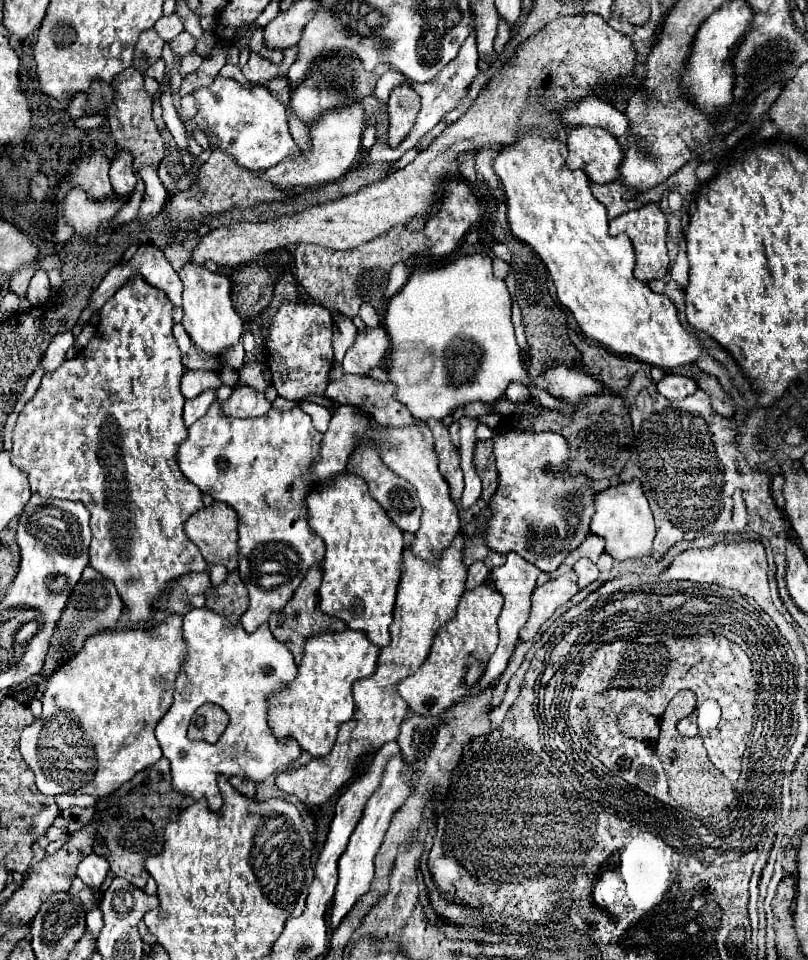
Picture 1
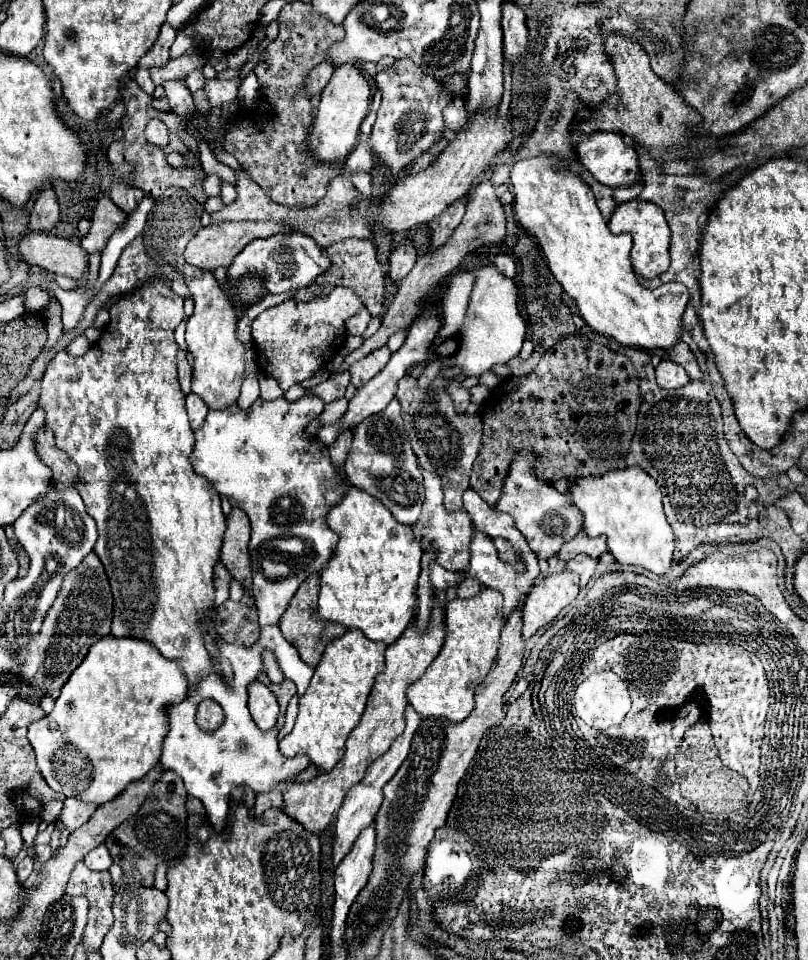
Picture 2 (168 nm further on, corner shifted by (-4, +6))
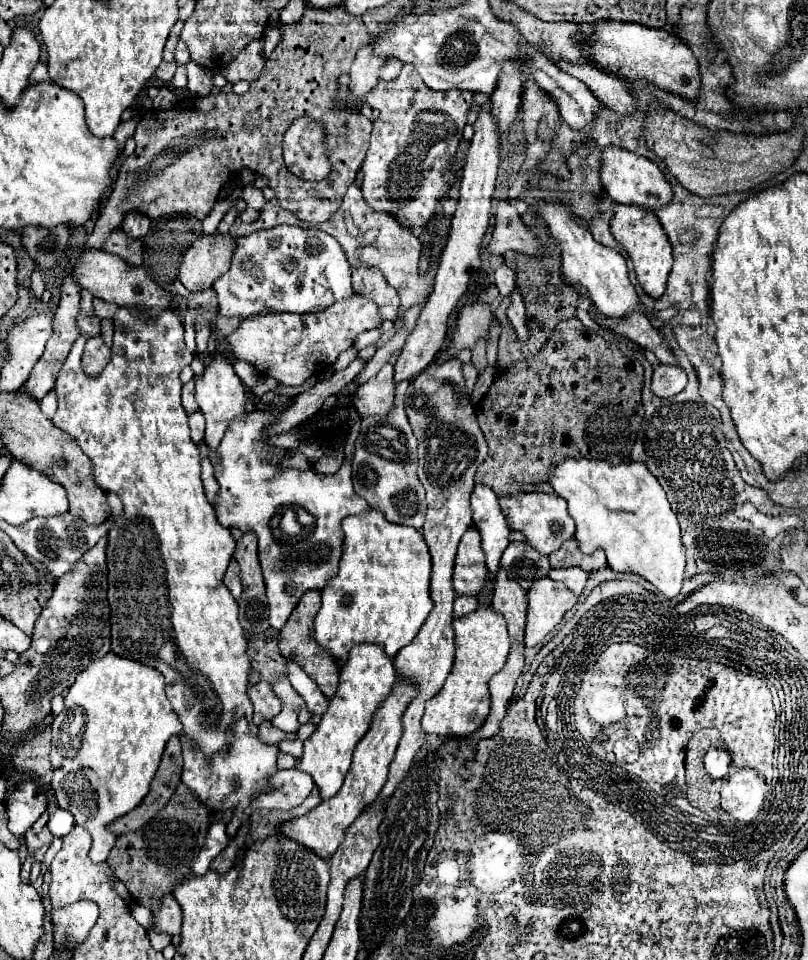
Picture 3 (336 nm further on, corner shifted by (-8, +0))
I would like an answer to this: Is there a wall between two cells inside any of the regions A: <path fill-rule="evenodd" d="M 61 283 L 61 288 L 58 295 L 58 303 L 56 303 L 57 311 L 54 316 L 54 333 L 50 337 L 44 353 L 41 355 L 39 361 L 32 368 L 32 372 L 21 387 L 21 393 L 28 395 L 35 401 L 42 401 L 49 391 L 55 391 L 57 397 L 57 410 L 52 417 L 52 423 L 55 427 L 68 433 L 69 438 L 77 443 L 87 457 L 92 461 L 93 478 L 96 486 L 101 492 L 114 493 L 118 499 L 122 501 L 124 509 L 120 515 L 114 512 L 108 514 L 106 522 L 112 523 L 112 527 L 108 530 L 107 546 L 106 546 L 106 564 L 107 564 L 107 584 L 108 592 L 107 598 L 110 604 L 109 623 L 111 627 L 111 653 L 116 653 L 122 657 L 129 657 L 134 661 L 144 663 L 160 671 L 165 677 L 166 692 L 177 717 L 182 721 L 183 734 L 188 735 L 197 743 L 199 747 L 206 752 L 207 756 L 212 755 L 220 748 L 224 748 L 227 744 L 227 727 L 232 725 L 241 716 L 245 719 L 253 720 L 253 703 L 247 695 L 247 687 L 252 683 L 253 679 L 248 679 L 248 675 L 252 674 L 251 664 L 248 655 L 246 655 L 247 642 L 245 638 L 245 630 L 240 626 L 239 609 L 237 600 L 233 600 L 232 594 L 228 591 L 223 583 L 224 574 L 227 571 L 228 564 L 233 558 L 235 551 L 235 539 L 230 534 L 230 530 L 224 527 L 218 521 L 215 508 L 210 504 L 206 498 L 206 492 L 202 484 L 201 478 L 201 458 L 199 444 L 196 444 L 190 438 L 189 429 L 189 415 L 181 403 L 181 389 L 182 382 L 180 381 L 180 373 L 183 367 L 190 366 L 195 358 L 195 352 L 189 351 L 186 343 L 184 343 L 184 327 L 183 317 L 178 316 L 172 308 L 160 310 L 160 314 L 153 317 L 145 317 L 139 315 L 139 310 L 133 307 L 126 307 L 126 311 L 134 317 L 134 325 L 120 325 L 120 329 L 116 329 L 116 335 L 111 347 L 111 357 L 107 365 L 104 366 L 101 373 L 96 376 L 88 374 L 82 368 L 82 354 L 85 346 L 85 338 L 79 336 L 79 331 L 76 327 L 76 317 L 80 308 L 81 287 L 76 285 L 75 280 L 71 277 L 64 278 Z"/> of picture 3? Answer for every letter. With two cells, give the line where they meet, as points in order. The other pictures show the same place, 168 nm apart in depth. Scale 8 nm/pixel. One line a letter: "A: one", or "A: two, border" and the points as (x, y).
A: two, border (78, 335), (58, 371), (54, 389)

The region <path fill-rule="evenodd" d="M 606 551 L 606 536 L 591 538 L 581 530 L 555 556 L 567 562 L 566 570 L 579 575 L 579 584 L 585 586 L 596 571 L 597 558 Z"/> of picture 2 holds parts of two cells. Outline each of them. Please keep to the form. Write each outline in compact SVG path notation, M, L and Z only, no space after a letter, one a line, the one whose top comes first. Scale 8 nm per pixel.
M581 530L568 543L562 545L555 556L560 561L568 562L578 554L586 554L589 557L597 559L606 551L606 536L591 538L584 533L584 530Z
M578 554L566 563L566 570L579 575L579 584L585 586L596 571L597 559L586 554Z

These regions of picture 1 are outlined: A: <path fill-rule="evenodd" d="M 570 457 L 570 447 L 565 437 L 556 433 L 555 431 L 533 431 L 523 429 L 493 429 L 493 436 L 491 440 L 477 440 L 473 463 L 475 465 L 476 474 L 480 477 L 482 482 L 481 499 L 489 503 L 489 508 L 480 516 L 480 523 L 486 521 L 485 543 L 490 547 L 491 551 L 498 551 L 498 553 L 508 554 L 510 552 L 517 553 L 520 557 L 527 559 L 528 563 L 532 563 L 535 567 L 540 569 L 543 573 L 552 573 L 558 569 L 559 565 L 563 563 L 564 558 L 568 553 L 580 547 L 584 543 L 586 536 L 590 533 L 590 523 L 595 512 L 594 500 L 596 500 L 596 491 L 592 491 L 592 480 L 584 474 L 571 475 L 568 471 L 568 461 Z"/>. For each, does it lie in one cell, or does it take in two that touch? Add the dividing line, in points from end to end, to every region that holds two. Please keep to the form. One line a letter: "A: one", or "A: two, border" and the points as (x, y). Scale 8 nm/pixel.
A: two, border (491, 439), (496, 487), (494, 494), (490, 498), (490, 503)

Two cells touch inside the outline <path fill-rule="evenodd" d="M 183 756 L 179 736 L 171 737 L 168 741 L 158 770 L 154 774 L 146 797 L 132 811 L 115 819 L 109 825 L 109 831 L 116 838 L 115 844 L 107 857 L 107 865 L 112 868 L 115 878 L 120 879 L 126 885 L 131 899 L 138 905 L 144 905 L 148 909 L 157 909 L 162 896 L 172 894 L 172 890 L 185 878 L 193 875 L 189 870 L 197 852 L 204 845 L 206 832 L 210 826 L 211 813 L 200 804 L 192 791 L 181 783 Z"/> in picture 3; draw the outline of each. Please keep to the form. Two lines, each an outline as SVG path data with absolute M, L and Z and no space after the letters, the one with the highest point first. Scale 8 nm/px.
M179 736L171 737L166 745L146 797L132 811L115 819L109 825L109 831L115 837L120 837L120 835L125 833L137 831L149 819L153 819L157 815L157 811L165 807L165 804L168 803L168 800L176 791L177 785L181 782L182 767L183 756L180 738Z
M180 782L168 803L157 811L153 819L137 831L116 838L108 854L107 865L112 868L115 878L126 885L134 903L150 910L157 909L162 896L172 894L181 881L193 875L189 868L204 845L211 815L192 791Z

